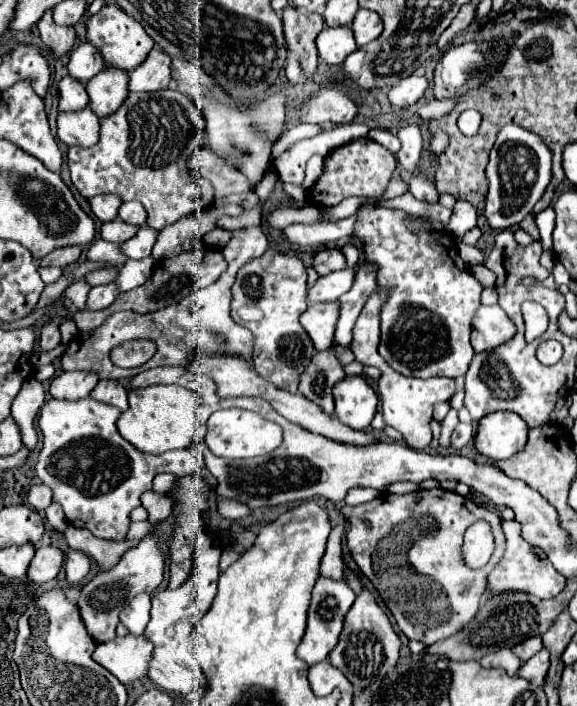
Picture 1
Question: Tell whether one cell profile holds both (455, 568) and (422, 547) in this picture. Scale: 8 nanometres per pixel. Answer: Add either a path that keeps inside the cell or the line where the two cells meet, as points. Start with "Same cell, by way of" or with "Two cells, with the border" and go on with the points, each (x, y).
Same cell, by way of (444, 547)

